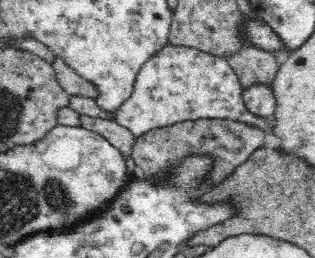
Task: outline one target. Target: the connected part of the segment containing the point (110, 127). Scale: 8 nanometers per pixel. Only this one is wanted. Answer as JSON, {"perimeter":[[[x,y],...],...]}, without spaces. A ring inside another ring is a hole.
{"perimeter":[[[80,114],[80,123],[82,127],[103,135],[124,157],[132,155],[135,136],[130,133],[127,127],[120,125],[115,119]]]}

